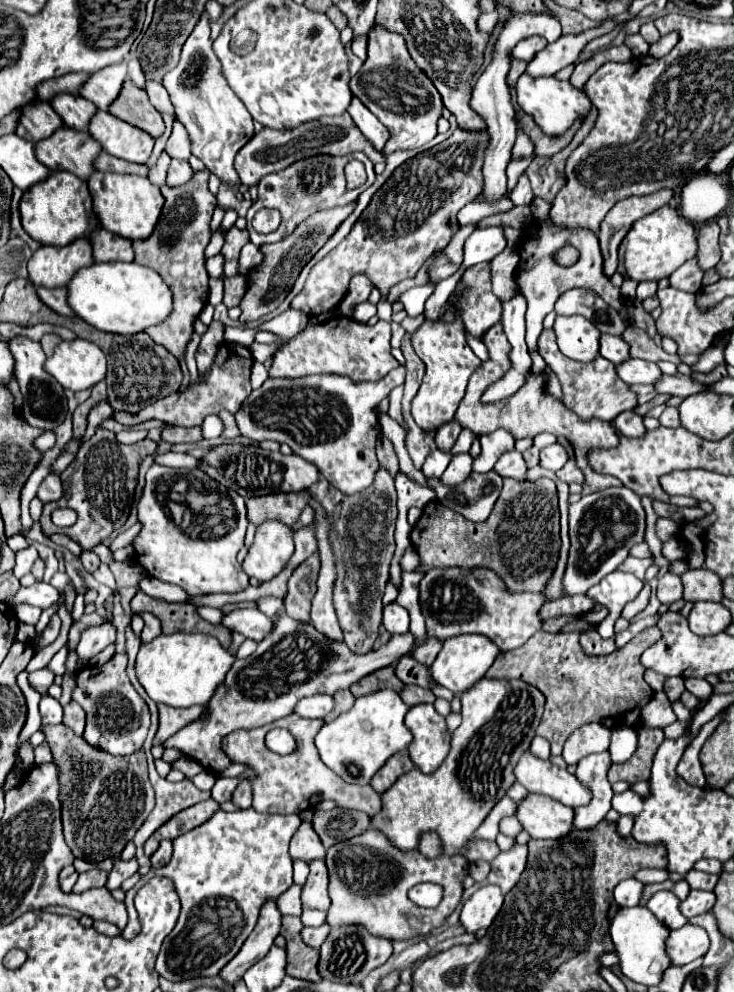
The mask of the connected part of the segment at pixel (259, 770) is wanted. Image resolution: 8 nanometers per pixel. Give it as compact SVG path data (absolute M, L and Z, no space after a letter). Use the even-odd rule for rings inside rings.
M288 715L284 719L278 719L266 727L258 729L238 729L230 733L226 739L222 739L222 751L232 763L244 763L250 771L254 771L252 783L252 809L258 813L270 813L270 815L290 815L290 813L302 813L306 809L316 807L324 799L332 799L338 803L338 807L364 811L368 815L378 813L378 807L382 807L380 795L370 785L350 785L342 781L334 771L330 771L318 757L312 739L324 725L324 719L302 719ZM274 727L286 727L296 739L298 739L298 751L292 755L276 755L264 745L264 735Z

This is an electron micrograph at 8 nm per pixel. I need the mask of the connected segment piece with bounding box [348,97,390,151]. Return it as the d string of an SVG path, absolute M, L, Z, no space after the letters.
M352 99L348 113L354 117L354 123L358 125L358 129L374 143L374 147L380 151L384 149L384 145L388 143L388 129L378 121L378 117L374 113L370 113L370 109L362 103L359 99Z

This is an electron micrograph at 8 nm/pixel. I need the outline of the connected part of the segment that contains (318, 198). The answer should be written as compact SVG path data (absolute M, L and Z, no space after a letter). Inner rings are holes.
M350 153L350 157L330 157L330 155L314 155L314 157L306 157L306 159L300 159L292 165L288 165L286 169L278 171L278 173L272 173L268 175L266 179L262 179L258 183L258 201L248 209L246 215L248 233L250 233L250 241L254 245L264 245L264 243L274 243L274 241L282 241L282 237L286 237L288 233L294 231L294 227L298 225L298 221L304 221L306 217L310 217L310 213L318 211L318 209L328 209L328 207L334 207L334 205L348 205L350 201L356 201L358 195L368 189L372 183L374 183L374 167L372 167L372 161L364 155L364 153ZM350 159L358 159L366 165L366 173L368 173L368 179L362 187L358 189L352 189L348 191L346 189L346 177L344 177L344 167ZM260 209L278 209L280 215L282 215L282 221L280 221L280 227L268 235L260 235L254 231L252 226L252 220L254 213L260 211Z

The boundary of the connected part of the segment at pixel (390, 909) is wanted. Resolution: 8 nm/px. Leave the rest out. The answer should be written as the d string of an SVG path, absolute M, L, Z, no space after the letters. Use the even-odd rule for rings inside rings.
M368 829L366 833L332 845L326 853L326 867L330 873L330 909L326 923L330 927L338 925L366 925L370 933L408 939L414 935L428 935L432 929L444 923L444 919L456 909L462 897L460 879L468 875L468 861L458 857L434 857L428 859L422 853L402 853L394 849L382 833ZM418 883L438 883L444 889L444 897L438 907L418 907L408 899L408 891Z

